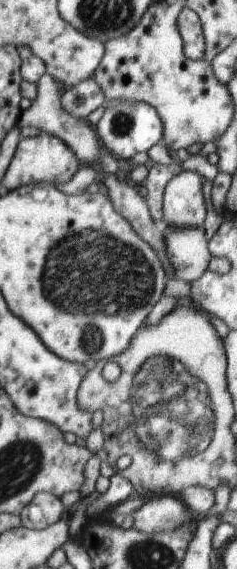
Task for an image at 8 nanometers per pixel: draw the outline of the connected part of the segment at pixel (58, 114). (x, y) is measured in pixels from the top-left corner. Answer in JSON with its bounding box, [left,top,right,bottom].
[20,73,102,169]

